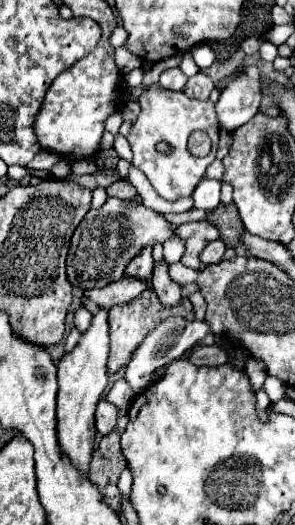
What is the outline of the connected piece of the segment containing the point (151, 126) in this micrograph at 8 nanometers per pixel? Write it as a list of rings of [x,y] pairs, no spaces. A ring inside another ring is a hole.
[[[150,84],[140,96],[140,106],[142,110],[136,122],[132,124],[130,134],[126,136],[134,152],[132,164],[146,174],[146,178],[162,198],[178,200],[182,196],[190,196],[196,184],[202,180],[206,168],[216,158],[220,124],[216,118],[214,102],[188,98],[184,92],[174,92],[174,90],[162,88],[160,84]],[[194,130],[206,130],[208,136],[212,138],[212,152],[206,158],[196,158],[188,152],[188,136]],[[160,142],[166,142],[170,146],[168,154],[160,154],[156,150],[156,144]]]

